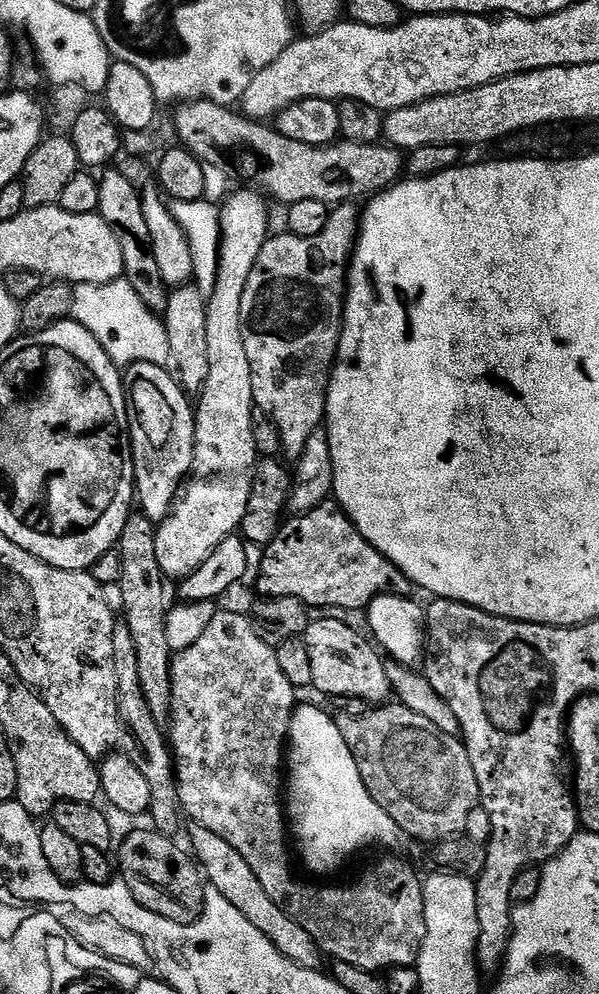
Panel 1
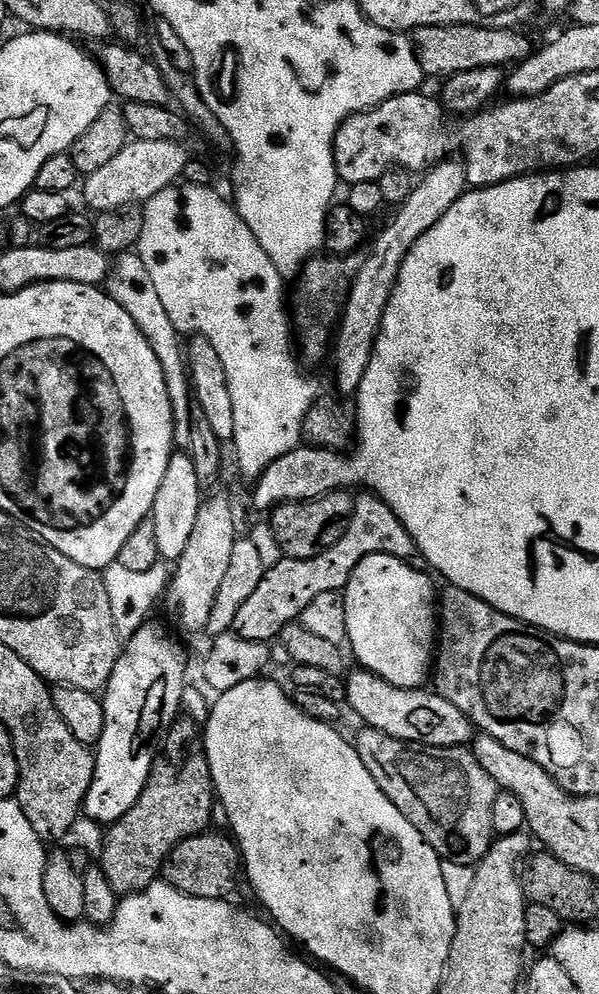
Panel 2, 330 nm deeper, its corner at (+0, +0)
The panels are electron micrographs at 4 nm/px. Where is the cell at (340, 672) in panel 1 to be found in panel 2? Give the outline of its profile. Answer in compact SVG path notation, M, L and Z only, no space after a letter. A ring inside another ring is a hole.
M367 670L354 672L346 680L346 704L364 719L367 727L382 730L382 734L390 734L390 738L435 748L459 748L473 739L474 729L466 714L462 714L454 702L437 696L435 691L399 688Z

